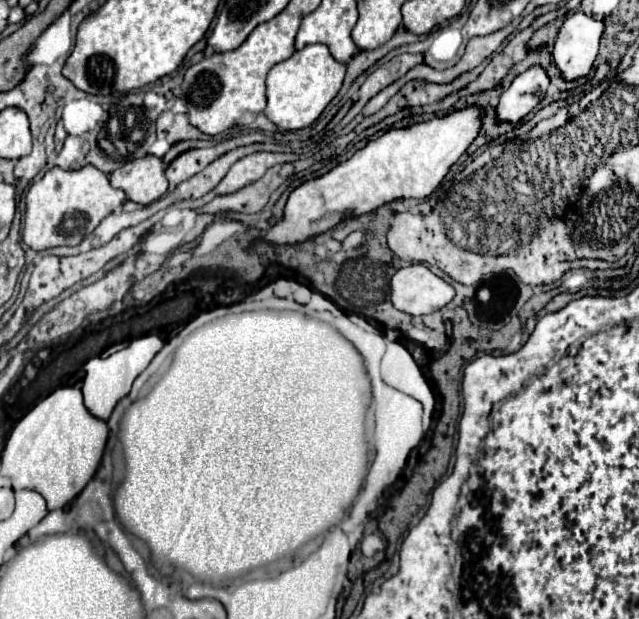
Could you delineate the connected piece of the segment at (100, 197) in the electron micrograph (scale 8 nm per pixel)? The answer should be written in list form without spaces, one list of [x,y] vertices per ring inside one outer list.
[[[85,165],[77,171],[51,167],[41,181],[29,187],[25,201],[23,241],[35,251],[45,251],[59,245],[79,245],[109,213],[117,211],[127,201],[127,195],[121,189],[111,187],[105,173],[93,165]]]

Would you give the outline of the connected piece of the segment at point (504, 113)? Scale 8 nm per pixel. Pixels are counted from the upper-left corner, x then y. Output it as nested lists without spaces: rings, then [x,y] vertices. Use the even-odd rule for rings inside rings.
[[[533,65],[515,77],[511,87],[501,95],[497,113],[499,119],[519,123],[529,111],[533,111],[549,89],[549,75],[541,65]]]

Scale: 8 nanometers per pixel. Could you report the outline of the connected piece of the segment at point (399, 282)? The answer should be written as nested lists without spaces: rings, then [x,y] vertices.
[[[423,263],[403,267],[391,279],[391,301],[399,311],[409,315],[435,313],[453,297],[455,289]]]

